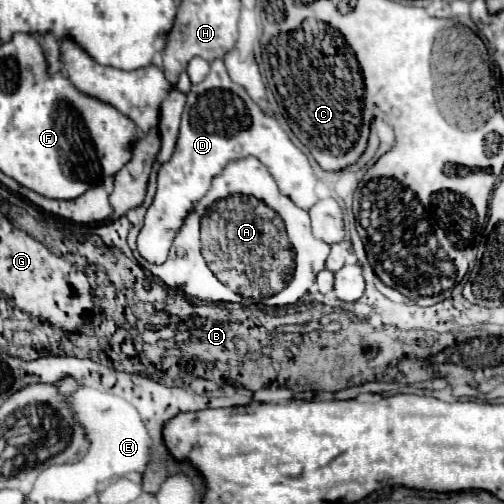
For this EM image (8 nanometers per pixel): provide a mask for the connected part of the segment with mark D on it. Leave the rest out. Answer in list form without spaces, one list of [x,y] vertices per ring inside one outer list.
[[[214,60],[208,76],[200,84],[194,84],[188,92],[178,144],[172,158],[160,166],[158,192],[146,212],[144,228],[138,234],[138,252],[148,262],[162,264],[184,218],[192,214],[200,198],[204,198],[210,190],[212,178],[220,174],[228,162],[236,162],[246,156],[256,156],[262,164],[266,164],[268,170],[272,170],[280,190],[290,196],[296,206],[310,210],[316,204],[318,180],[306,154],[292,144],[276,118],[264,114],[260,106],[250,100],[244,88],[230,80],[224,62]]]

